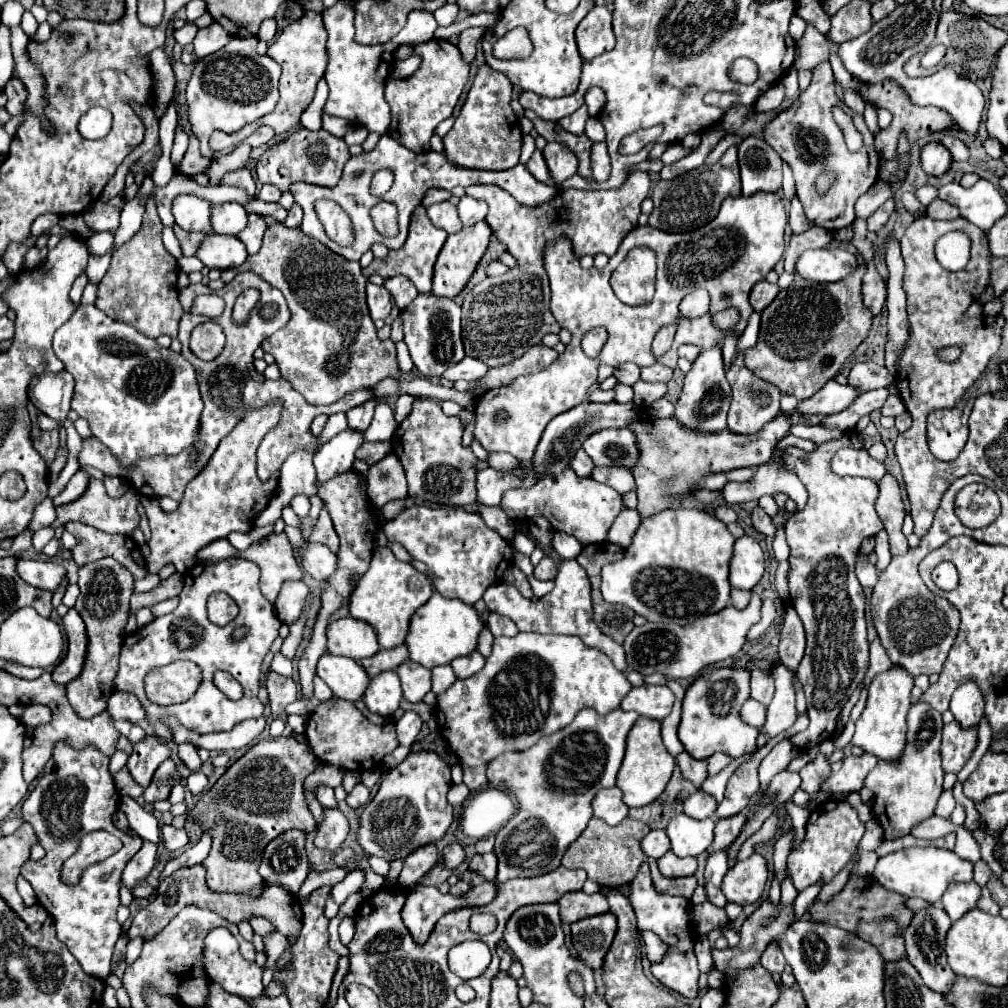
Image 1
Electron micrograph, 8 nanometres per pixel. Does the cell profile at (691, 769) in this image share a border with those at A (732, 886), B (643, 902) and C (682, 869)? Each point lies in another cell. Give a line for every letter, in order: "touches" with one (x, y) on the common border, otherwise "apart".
A: apart
B: apart
C: apart

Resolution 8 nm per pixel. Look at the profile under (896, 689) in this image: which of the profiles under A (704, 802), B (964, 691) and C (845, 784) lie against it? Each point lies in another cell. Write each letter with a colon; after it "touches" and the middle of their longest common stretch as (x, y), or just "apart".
A: apart
B: apart
C: touches (872, 754)

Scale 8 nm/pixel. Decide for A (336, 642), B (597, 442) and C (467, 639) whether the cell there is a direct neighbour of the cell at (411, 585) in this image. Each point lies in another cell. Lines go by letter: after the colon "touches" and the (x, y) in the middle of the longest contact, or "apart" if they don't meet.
A: touches (370, 625)
B: apart
C: touches (413, 613)

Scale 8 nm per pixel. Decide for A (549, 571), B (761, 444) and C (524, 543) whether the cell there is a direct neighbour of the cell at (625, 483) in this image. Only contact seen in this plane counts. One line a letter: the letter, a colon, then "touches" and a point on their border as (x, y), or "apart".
A: apart
B: touches (634, 479)
C: apart

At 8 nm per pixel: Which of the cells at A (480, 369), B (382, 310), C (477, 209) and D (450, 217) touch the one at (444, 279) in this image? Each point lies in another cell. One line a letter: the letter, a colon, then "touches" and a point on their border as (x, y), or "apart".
A: apart
B: apart
C: touches (474, 224)
D: touches (455, 232)

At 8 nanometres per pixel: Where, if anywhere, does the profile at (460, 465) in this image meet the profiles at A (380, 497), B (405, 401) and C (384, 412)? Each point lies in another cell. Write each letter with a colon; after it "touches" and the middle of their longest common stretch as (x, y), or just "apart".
A: touches (404, 473)
B: touches (409, 413)
C: touches (394, 432)

